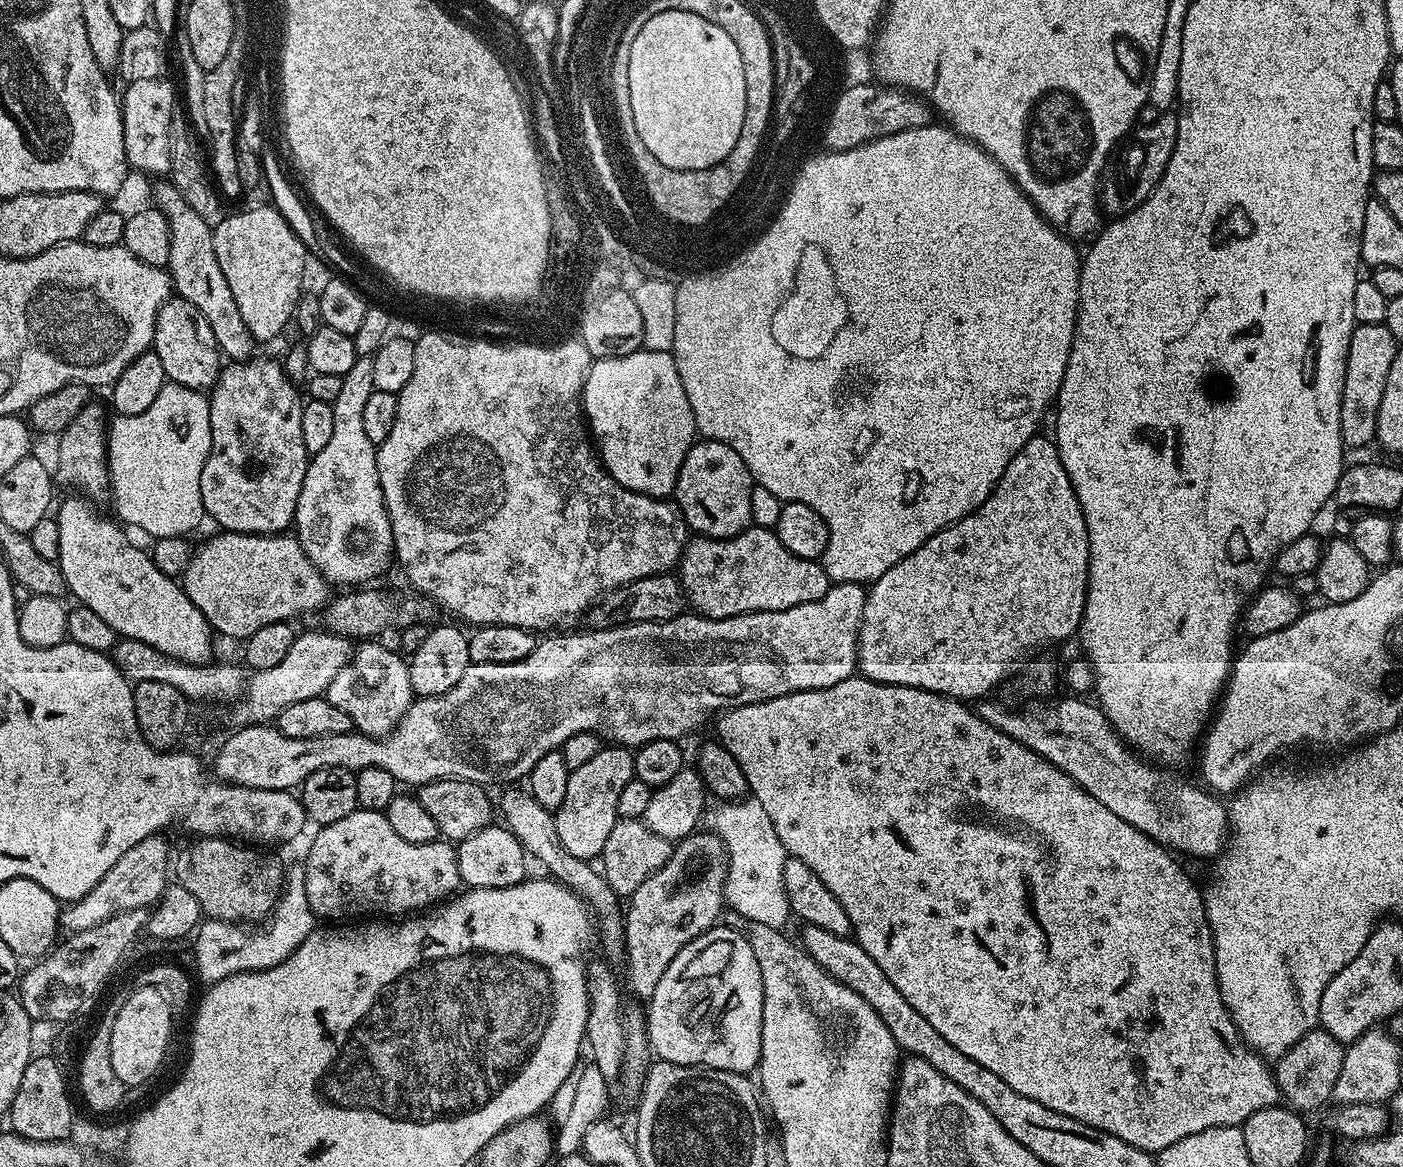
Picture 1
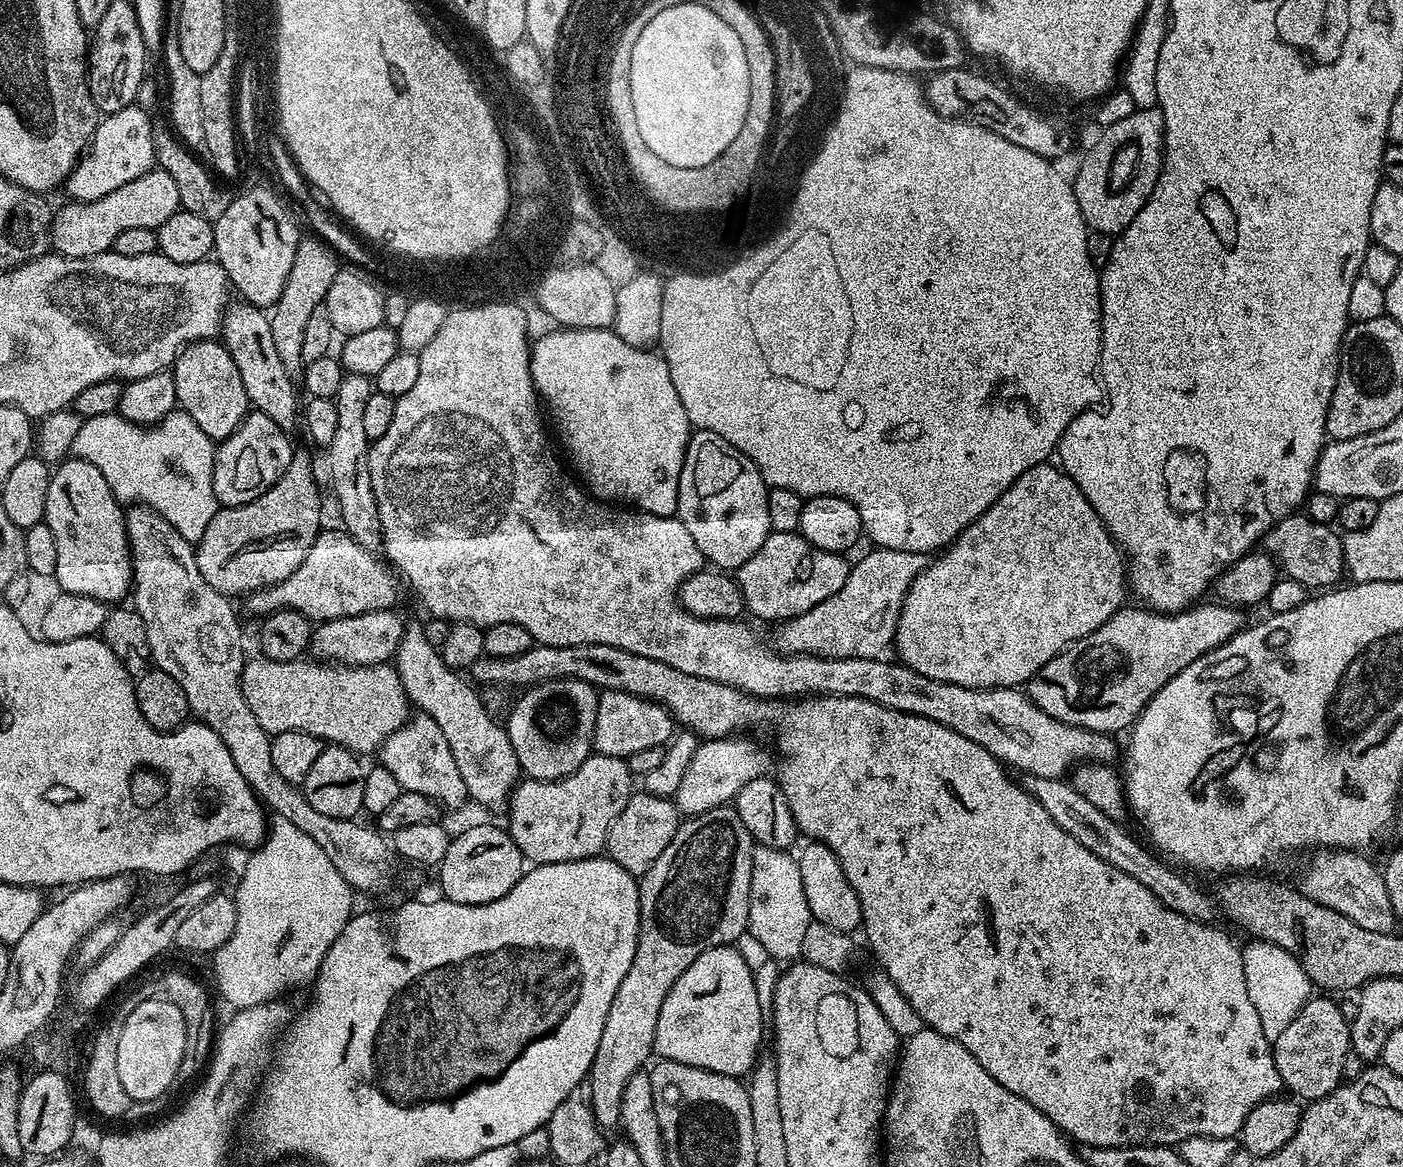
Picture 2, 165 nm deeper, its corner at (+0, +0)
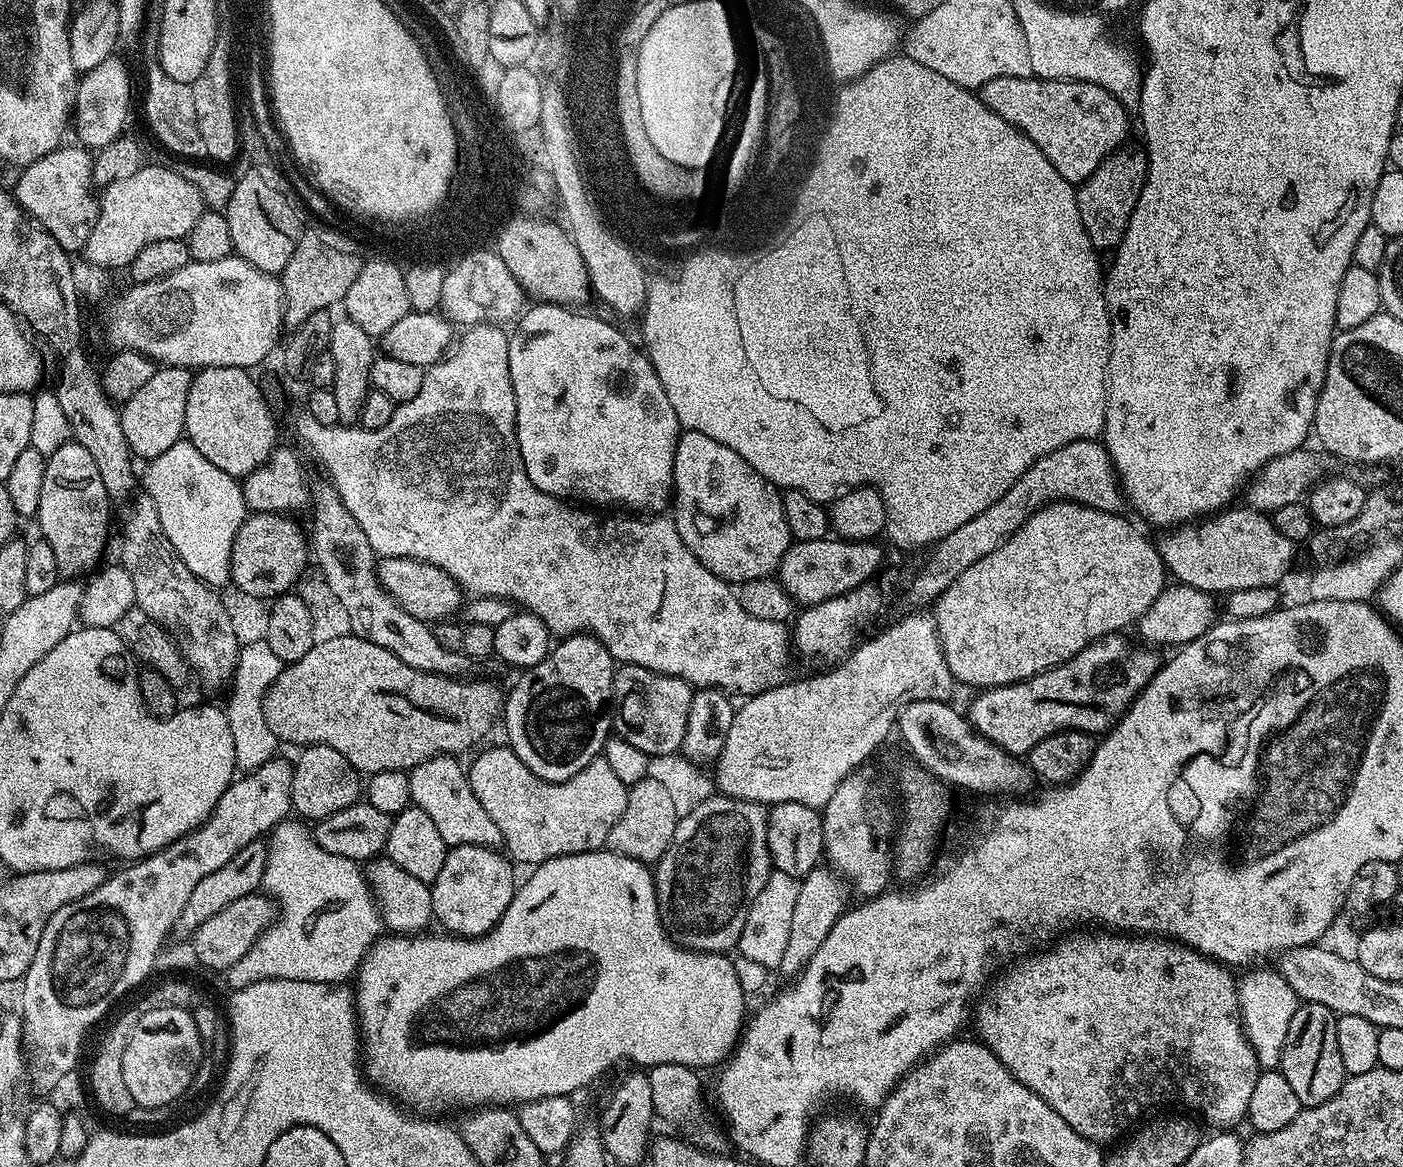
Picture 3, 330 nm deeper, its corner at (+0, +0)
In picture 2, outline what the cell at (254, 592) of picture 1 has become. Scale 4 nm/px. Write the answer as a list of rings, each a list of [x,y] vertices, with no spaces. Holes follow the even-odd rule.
[[[325,527],[318,533],[302,566],[298,566],[290,578],[281,584],[261,588],[247,597],[248,608],[257,618],[289,608],[307,620],[323,622],[334,618],[350,618],[354,614],[370,614],[370,610],[397,607],[396,595],[400,592],[401,584],[397,573],[376,552],[358,546],[358,542],[354,542],[347,532],[336,528]]]

